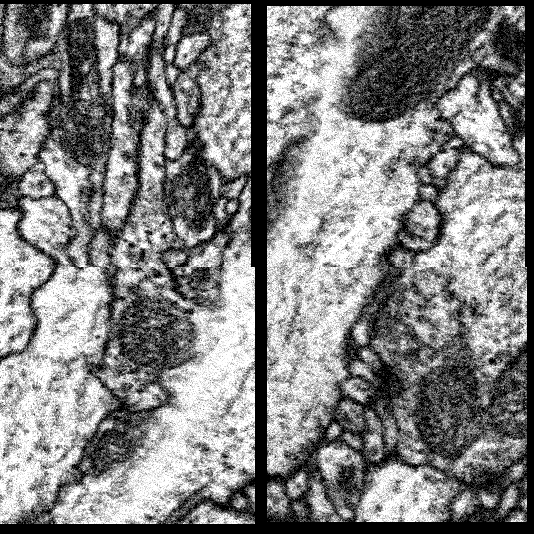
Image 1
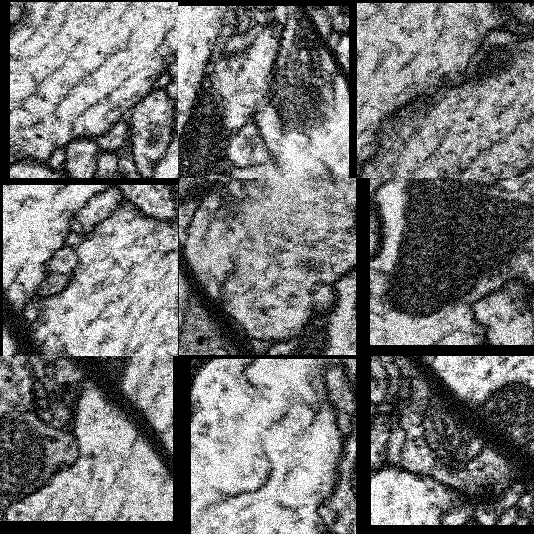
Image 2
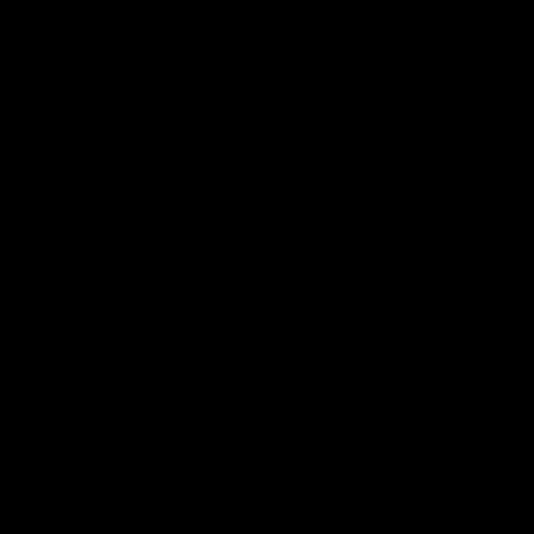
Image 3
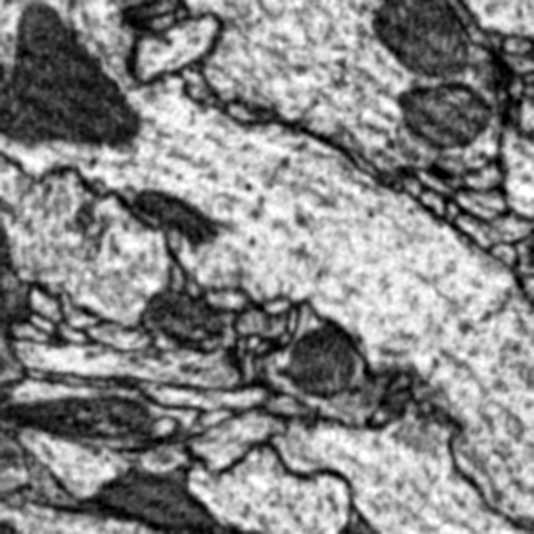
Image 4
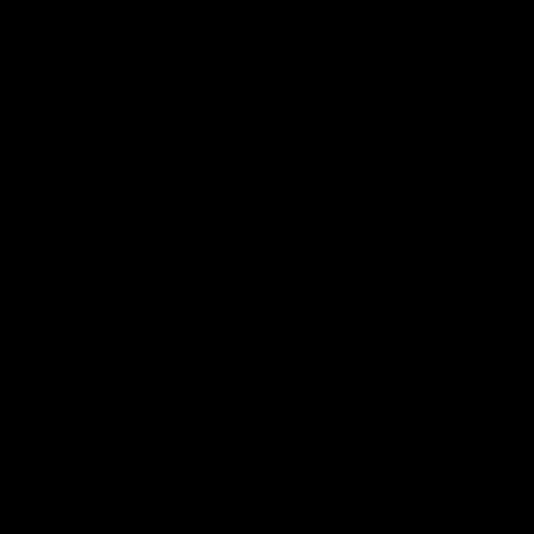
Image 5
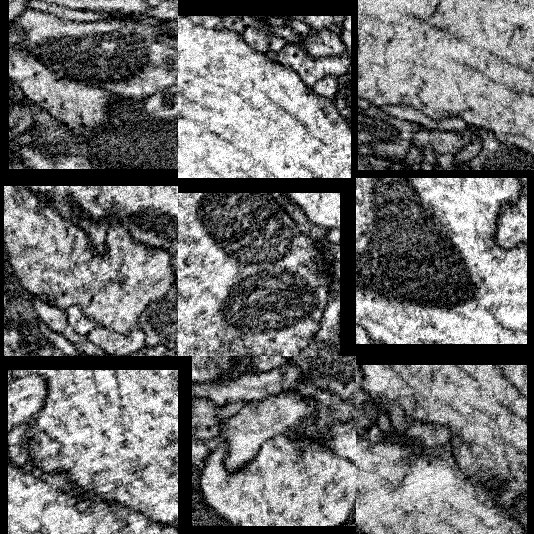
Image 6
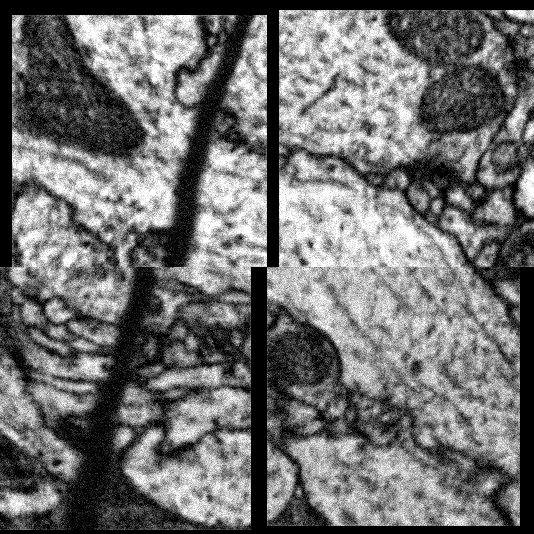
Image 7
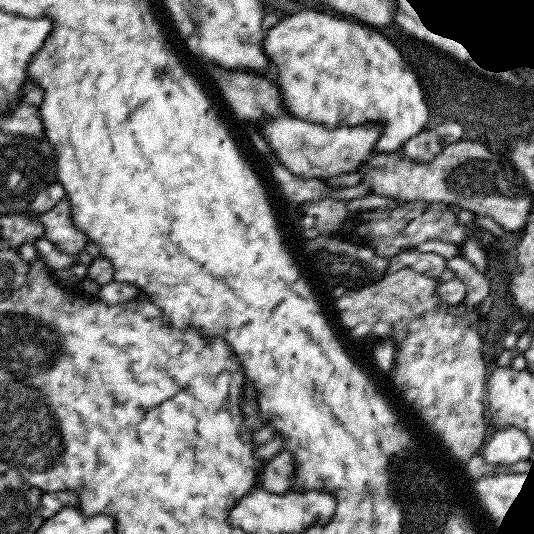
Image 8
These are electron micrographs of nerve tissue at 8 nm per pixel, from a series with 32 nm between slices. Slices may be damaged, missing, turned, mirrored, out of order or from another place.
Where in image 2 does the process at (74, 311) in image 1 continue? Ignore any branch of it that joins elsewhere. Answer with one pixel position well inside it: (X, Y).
(409, 34)

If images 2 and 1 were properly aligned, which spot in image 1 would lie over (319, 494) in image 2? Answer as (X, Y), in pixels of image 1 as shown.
(86, 349)

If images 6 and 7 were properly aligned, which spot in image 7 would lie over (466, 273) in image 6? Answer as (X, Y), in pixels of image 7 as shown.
(142, 126)

